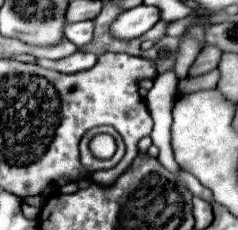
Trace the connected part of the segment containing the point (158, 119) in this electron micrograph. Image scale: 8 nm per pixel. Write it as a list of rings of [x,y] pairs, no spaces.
[[[174,70],[158,74],[154,80],[154,88],[146,96],[148,110],[154,120],[154,130],[152,130],[152,142],[160,148],[158,160],[160,164],[170,170],[178,172],[178,164],[172,156],[172,146],[170,146],[170,126],[172,126],[172,106],[178,96],[178,76]]]

